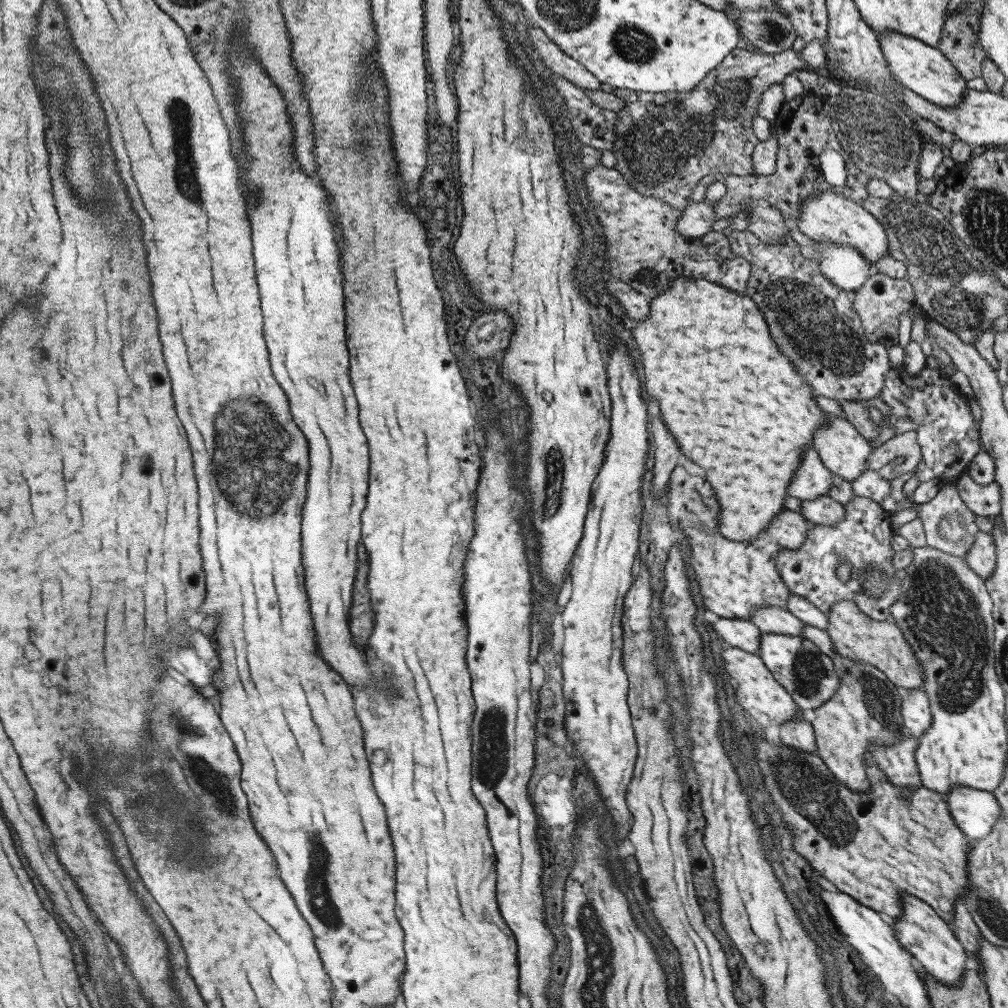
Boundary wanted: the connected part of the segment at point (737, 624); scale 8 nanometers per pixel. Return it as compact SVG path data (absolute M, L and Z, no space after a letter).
M718 617L711 623L711 628L726 646L758 654L761 632L750 620Z

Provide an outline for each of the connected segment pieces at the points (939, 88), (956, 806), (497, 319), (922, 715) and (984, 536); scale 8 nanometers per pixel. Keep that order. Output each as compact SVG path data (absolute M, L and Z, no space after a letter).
M881 33L876 38L888 71L905 89L943 108L948 109L960 103L964 97L962 94L967 90L966 81L939 50L899 33Z
M953 786L943 799L953 822L969 839L985 838L1000 817L995 797L983 790Z
M503 311L485 312L479 320L471 324L464 338L467 356L475 360L501 353L513 330L512 322Z
M909 689L902 691L902 699L899 707L901 715L902 737L913 736L921 738L921 734L931 724L931 715L928 707L927 697L924 691Z
M977 531L970 549L964 554L964 561L977 576L985 580L995 566L995 551L992 538L987 533Z

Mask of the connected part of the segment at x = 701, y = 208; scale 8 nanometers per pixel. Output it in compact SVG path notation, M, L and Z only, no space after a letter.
M689 201L681 210L680 217L677 217L674 229L689 238L703 236L709 231L714 218L713 204L707 205L702 202Z

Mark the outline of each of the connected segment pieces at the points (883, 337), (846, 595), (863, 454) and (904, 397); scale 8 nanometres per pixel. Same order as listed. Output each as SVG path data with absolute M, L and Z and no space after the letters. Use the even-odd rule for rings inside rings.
M872 272L869 279L854 292L850 301L851 307L855 309L855 315L861 321L861 327L863 327L867 340L886 349L897 345L898 317L901 313L907 312L911 324L915 313L921 316L923 322L927 322L928 319L925 318L923 310L915 302L913 288L905 278L893 280L893 278L885 276L885 274Z
M852 495L842 507L843 520L839 520L835 526L811 526L799 548L791 550L772 546L776 571L789 592L802 596L823 614L826 614L834 602L853 601L863 614L881 622L889 615L889 605L900 593L900 580L894 578L896 569L891 565L891 557L895 552L892 549L893 529L889 512L883 511L870 498L857 495ZM839 561L847 561L850 566L850 579L845 582L836 577L836 564Z
M828 413L822 418L826 423L814 430L811 446L829 472L851 482L867 471L863 463L872 449L850 422Z
M902 365L890 367L887 376L884 376L883 388L881 388L881 394L878 397L889 408L889 414L883 416L883 420L889 426L893 426L894 435L911 430L915 433L914 439L919 447L921 459L912 471L918 482L927 482L933 478L943 481L953 480L967 473L968 462L981 452L979 424L975 423L971 417L968 400L957 392L942 369L924 366L915 373L915 376L909 376Z

